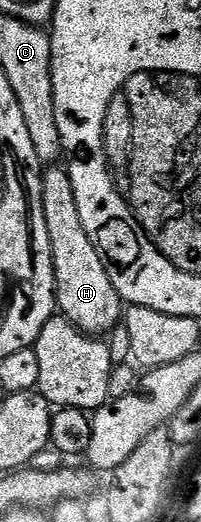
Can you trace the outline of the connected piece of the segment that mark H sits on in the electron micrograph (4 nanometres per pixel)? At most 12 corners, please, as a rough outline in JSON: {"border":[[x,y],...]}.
{"border":[[43,172],[57,308],[96,338],[125,312],[71,179]]}

